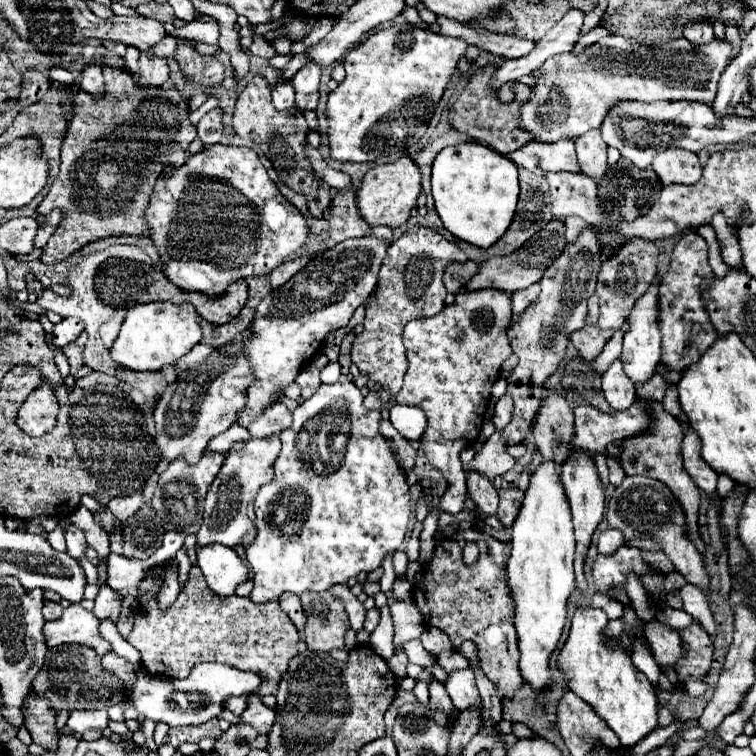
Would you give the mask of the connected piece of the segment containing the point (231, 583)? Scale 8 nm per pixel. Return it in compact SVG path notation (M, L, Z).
M220 543L198 547L196 551L198 567L202 569L206 583L216 595L232 595L234 589L246 581L248 569L238 559L234 549L228 549Z

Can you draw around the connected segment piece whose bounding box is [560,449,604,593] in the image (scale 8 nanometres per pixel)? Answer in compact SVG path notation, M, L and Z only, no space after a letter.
M576 449L568 461L560 467L560 479L564 481L564 493L568 497L568 505L572 509L572 523L574 523L574 537L576 537L576 559L574 559L574 571L576 571L576 587L580 593L586 593L588 583L584 577L584 559L592 541L592 533L596 531L598 523L604 517L604 487L600 485L600 477L596 475L594 461L588 453L582 449Z

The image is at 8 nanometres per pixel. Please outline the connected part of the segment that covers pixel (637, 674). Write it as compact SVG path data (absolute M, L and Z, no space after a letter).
M576 609L568 641L558 655L558 667L566 675L570 689L592 705L596 715L620 737L622 749L632 749L658 727L658 697L648 677L632 665L626 651L606 643L602 635L606 623L608 617L602 609Z

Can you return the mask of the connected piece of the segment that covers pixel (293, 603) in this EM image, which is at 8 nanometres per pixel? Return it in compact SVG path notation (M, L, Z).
M282 595L278 601L282 605L282 611L292 619L292 623L296 625L296 629L302 635L302 629L306 625L306 613L304 613L304 609L300 605L300 599L296 595Z

